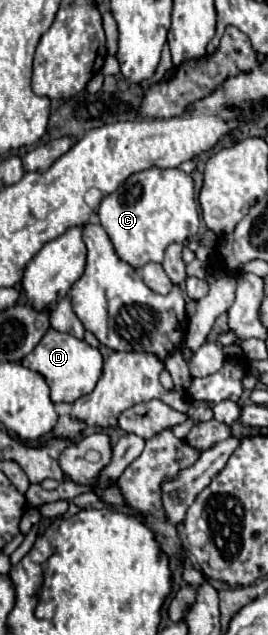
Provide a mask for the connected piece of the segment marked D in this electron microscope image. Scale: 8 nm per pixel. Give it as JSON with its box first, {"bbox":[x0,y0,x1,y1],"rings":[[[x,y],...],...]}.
{"bbox":[22,329,102,403],"rings":[[[48,329],[46,335],[42,337],[42,341],[34,347],[32,353],[28,353],[22,359],[22,365],[26,365],[28,369],[40,373],[44,377],[44,381],[50,387],[50,399],[54,403],[74,403],[76,399],[80,399],[82,395],[90,393],[100,375],[102,375],[102,355],[98,349],[90,347],[86,341],[76,339],[70,333],[60,333],[56,329]]]}

